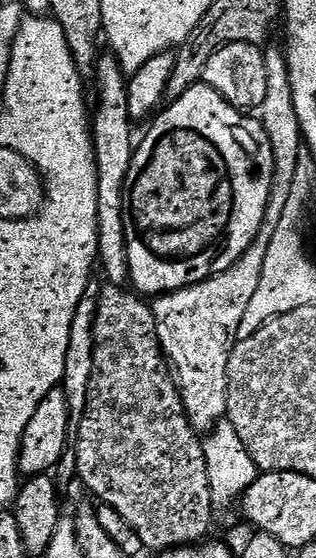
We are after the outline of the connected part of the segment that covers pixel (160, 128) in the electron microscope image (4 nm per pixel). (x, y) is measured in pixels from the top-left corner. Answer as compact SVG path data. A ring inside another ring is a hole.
M204 85L187 89L187 93L183 93L183 97L172 100L168 106L169 108L165 112L162 110L152 120L154 123L150 125L149 132L142 139L140 136L133 152L133 160L129 166L125 192L123 193L123 217L125 218L129 277L132 286L145 297L166 295L169 291L178 291L184 287L202 283L203 280L210 279L213 275L231 269L231 265L235 265L235 261L239 261L239 257L243 257L245 250L253 244L259 229L263 225L267 213L267 201L273 184L273 150L260 118L238 111L222 95L215 93L215 89Z

